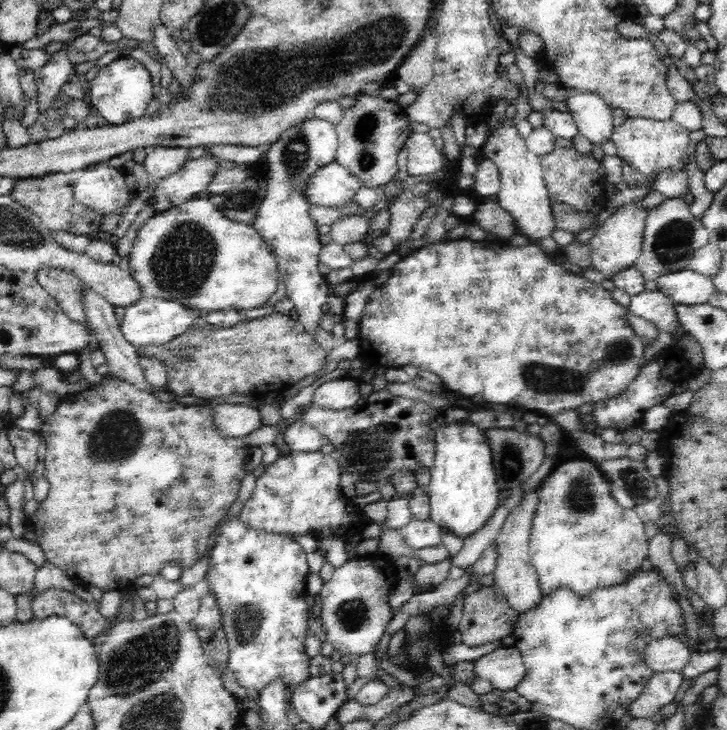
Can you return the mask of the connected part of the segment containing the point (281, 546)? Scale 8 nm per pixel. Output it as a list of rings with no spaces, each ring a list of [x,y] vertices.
[[[240,514],[217,524],[221,533],[212,544],[208,570],[203,579],[203,584],[208,581],[222,609],[222,630],[225,632],[230,654],[227,669],[236,675],[238,685],[244,687],[246,692],[256,690],[260,693],[268,687],[270,680],[283,676],[284,685],[293,694],[297,685],[311,676],[311,658],[304,653],[304,640],[311,633],[308,628],[309,609],[304,599],[307,594],[304,580],[309,573],[307,553],[296,543],[294,536],[247,530],[239,521]]]

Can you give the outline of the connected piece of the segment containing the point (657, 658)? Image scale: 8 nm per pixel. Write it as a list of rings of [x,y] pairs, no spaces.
[[[658,638],[646,646],[643,660],[646,665],[658,672],[680,671],[694,652],[678,638]]]

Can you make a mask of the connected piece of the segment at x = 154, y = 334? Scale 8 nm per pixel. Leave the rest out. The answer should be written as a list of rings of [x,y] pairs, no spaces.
[[[144,296],[126,308],[126,314],[120,323],[123,337],[135,347],[145,347],[148,344],[166,344],[179,334],[192,327],[194,320],[202,315],[187,306],[182,306],[175,300]]]

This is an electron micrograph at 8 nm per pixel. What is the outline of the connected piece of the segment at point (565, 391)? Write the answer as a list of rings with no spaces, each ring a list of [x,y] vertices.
[[[462,238],[454,241],[440,241],[432,244],[428,244],[428,246],[416,249],[410,253],[408,253],[405,257],[403,257],[395,266],[394,274],[390,274],[388,280],[382,284],[380,287],[374,290],[370,296],[368,296],[368,302],[366,302],[366,306],[364,306],[364,315],[362,316],[360,325],[359,325],[359,335],[357,338],[360,339],[360,354],[358,356],[358,360],[368,362],[372,367],[385,367],[387,368],[396,368],[408,366],[408,364],[412,364],[412,366],[416,366],[416,368],[421,370],[428,370],[428,372],[434,372],[434,374],[438,374],[440,380],[442,380],[442,385],[455,394],[459,394],[461,396],[466,396],[466,398],[472,398],[472,396],[478,396],[480,394],[480,398],[484,400],[484,402],[492,402],[492,404],[498,404],[500,408],[502,406],[506,406],[506,408],[523,408],[524,411],[530,410],[534,411],[536,414],[551,418],[554,414],[558,414],[558,412],[562,412],[562,410],[576,410],[580,408],[582,404],[592,404],[594,401],[604,400],[605,397],[616,396],[617,393],[622,393],[626,388],[628,388],[628,384],[632,382],[633,378],[637,376],[637,373],[640,372],[641,361],[644,360],[644,338],[638,336],[636,332],[631,328],[630,322],[628,321],[627,316],[630,314],[628,307],[624,307],[620,305],[615,299],[612,299],[612,293],[604,286],[602,283],[595,283],[591,280],[588,280],[584,277],[578,270],[568,270],[562,267],[560,264],[555,263],[552,258],[550,258],[549,254],[546,254],[542,248],[538,247],[534,242],[527,243],[525,246],[508,246],[502,240],[491,241],[492,244],[486,244],[486,240],[482,241],[472,241],[466,238]]]

